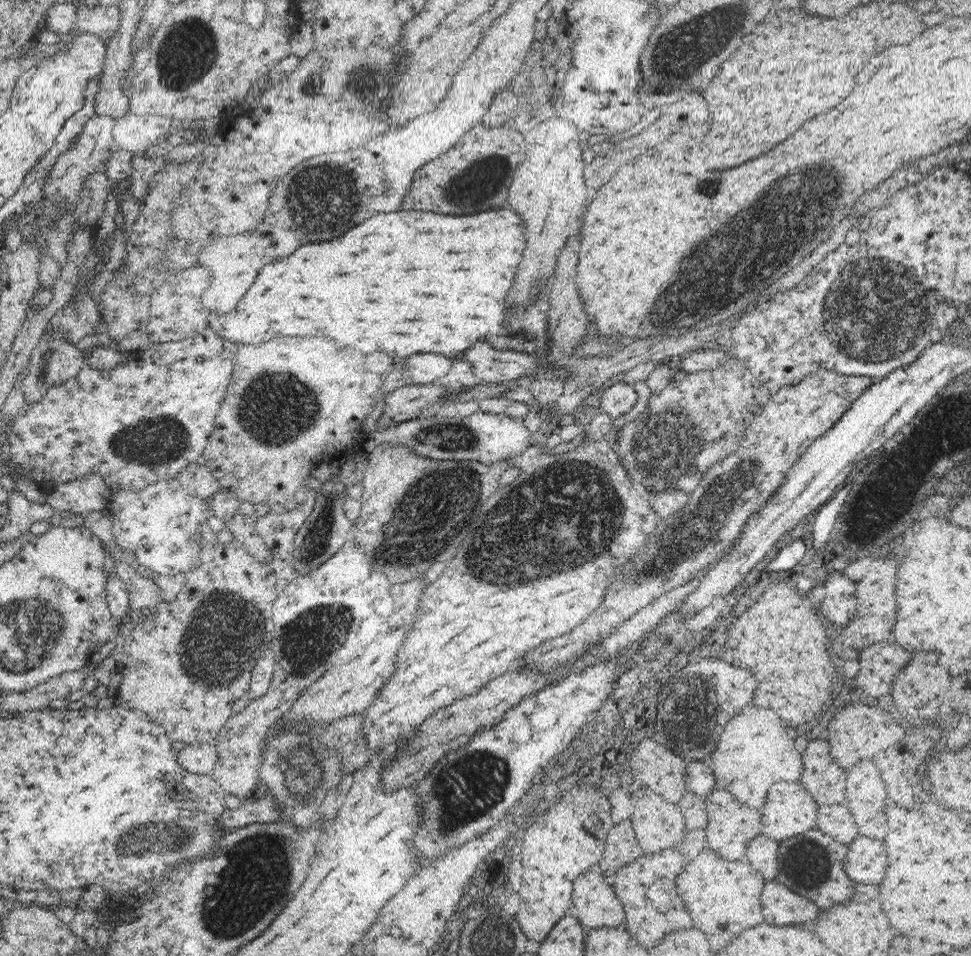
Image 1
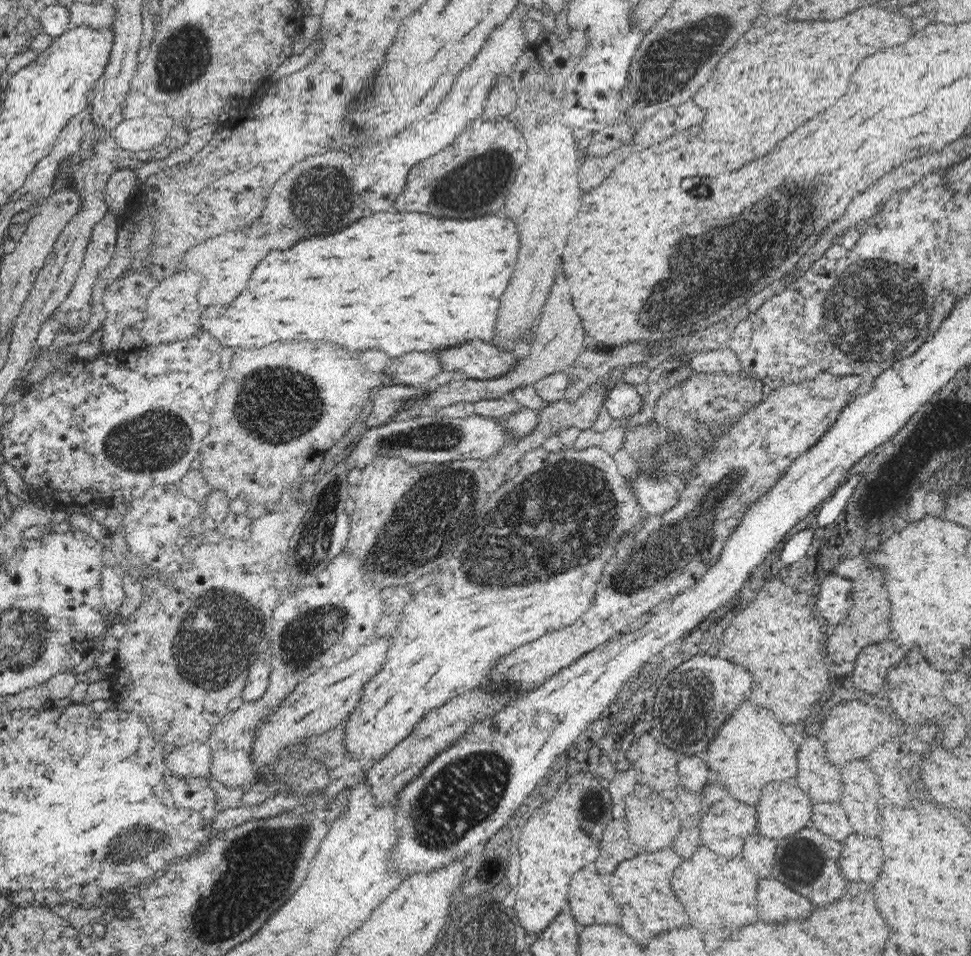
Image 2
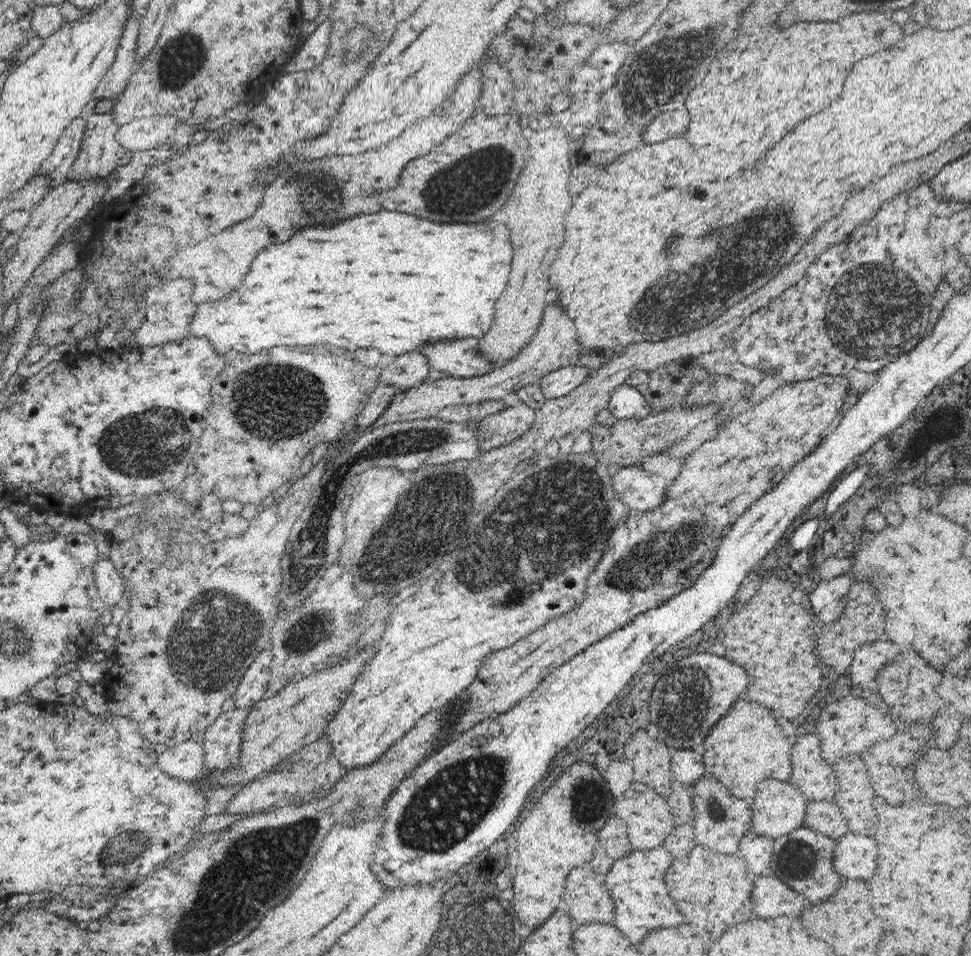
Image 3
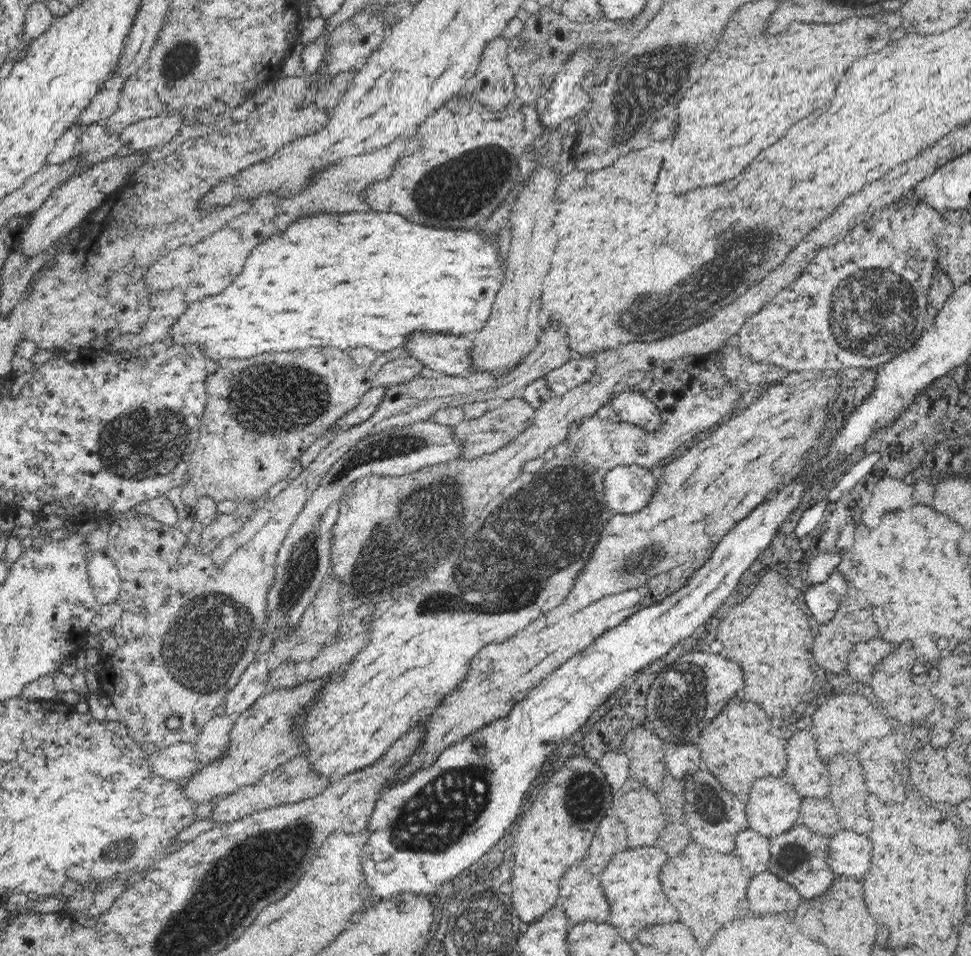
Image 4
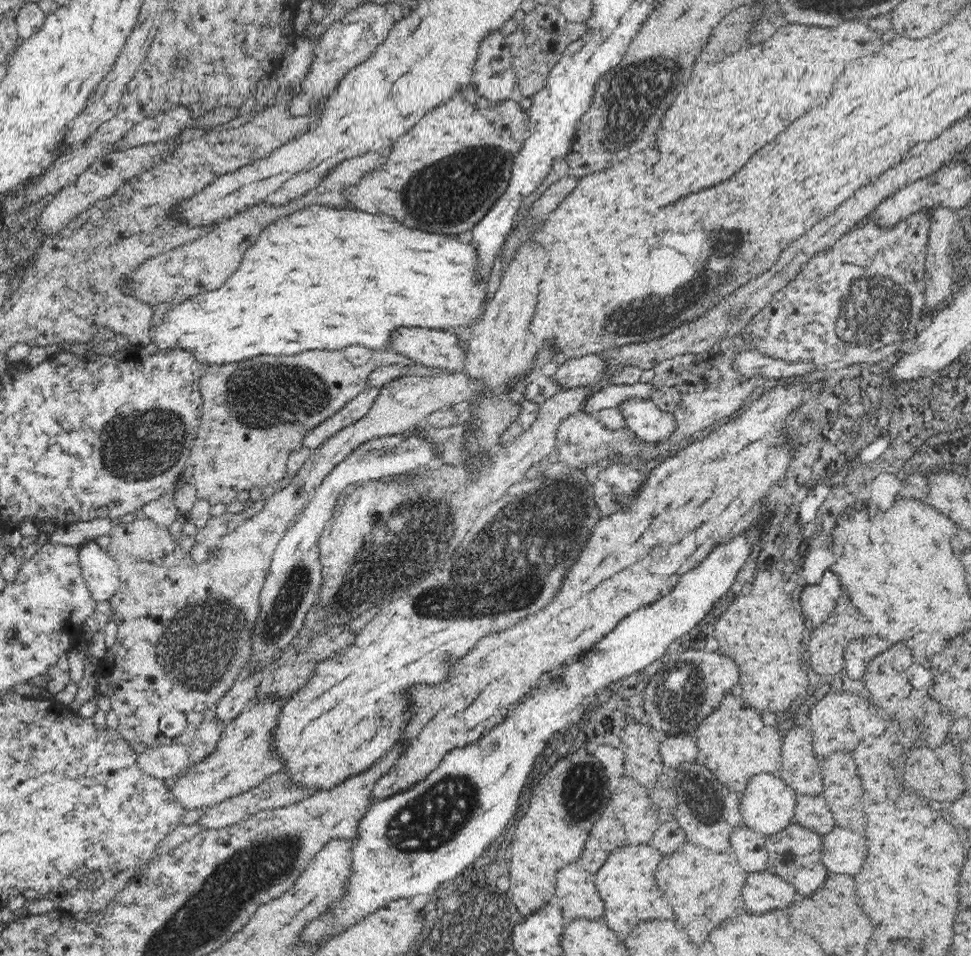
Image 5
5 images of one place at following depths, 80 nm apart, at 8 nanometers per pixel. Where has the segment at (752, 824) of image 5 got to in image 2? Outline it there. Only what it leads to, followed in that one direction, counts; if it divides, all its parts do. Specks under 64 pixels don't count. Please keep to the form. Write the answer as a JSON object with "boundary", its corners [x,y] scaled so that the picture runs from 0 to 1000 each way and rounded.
{"boundary":[[[793,818],[785,827],[781,868],[791,877],[812,877],[834,862],[836,837],[818,822]]]}

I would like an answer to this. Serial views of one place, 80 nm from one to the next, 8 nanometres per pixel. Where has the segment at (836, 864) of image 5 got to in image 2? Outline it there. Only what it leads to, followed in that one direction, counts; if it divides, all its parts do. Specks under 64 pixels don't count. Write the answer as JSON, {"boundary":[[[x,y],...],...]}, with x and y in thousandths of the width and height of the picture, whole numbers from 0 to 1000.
{"boundary":[[[875,877],[869,883],[867,895],[863,900],[865,912],[875,918],[875,921],[892,921],[896,923],[898,910],[900,910],[900,921],[904,918],[904,912],[910,908],[910,887],[908,879],[900,877]]]}

